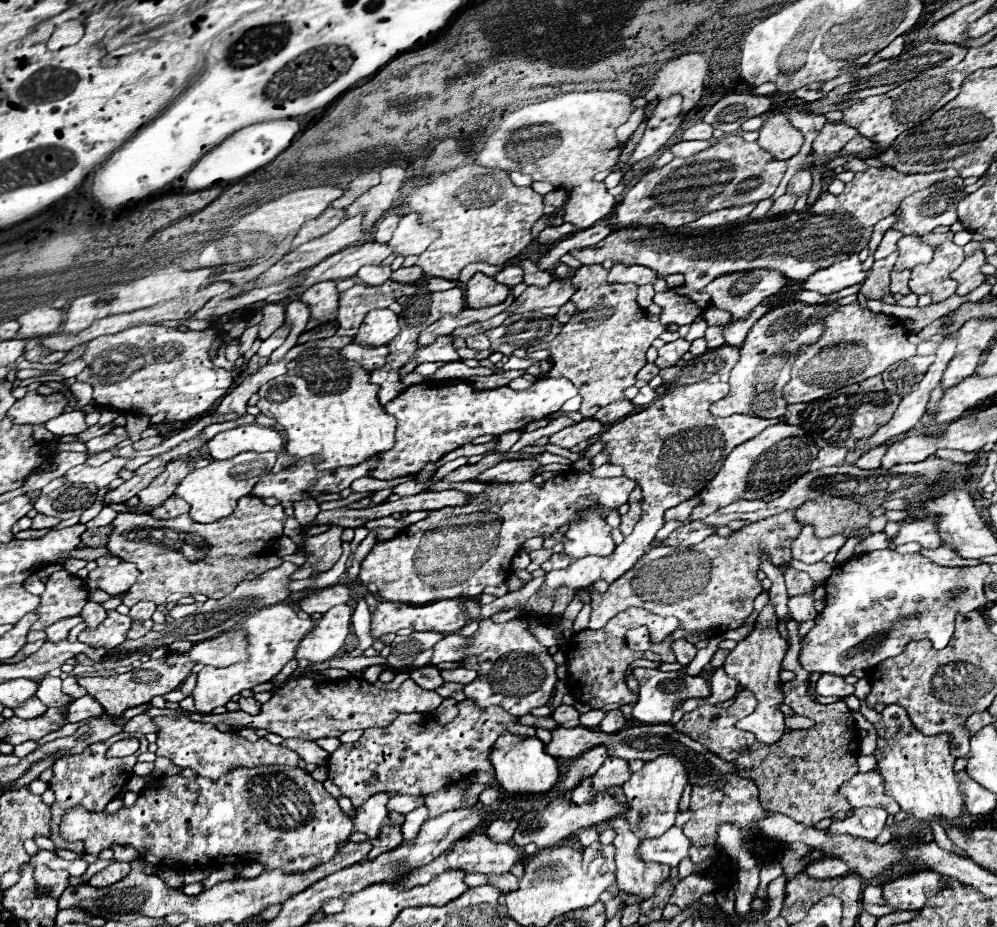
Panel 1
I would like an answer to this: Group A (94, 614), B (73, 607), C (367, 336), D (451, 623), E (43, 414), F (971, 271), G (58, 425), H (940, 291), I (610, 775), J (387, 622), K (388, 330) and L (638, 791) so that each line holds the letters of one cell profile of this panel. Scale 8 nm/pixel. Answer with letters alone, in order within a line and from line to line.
A
B
C K
D J
E
F
G
H
I
L

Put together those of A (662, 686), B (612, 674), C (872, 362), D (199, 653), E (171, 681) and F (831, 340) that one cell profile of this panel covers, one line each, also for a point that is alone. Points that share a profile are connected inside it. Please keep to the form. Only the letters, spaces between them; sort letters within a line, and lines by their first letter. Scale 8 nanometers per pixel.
A
B
C F
D
E

